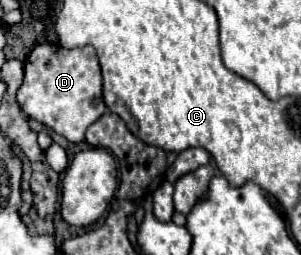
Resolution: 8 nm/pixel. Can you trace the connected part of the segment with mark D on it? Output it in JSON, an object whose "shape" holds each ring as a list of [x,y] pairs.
{"shape":[[[42,43],[34,47],[24,65],[24,83],[18,89],[20,107],[36,121],[72,143],[84,141],[86,129],[106,113],[102,101],[102,73],[94,47],[64,49]]]}

